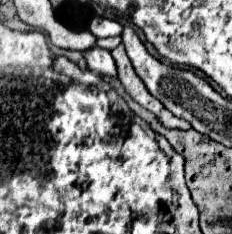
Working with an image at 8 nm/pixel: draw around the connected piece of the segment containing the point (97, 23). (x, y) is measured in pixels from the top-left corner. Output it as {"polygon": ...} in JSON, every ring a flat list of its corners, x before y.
{"polygon":[[94,17,90,21,90,27,88,27,96,37,114,37,114,35,122,35,122,25,118,21,112,21,112,19,106,19,106,17]]}

